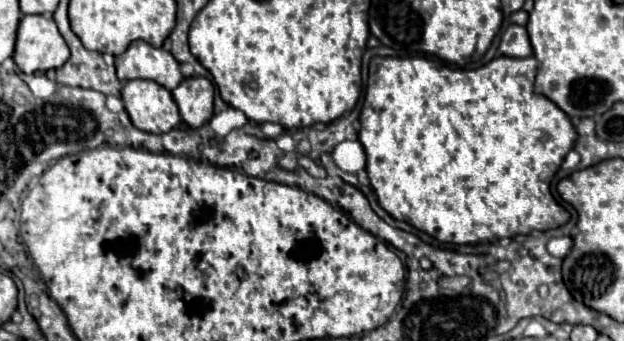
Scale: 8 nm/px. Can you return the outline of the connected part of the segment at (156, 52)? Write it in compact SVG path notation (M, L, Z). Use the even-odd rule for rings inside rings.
M136 40L128 50L116 56L116 70L120 82L124 80L154 80L166 90L174 90L182 82L180 64L164 48L154 48L144 40Z

